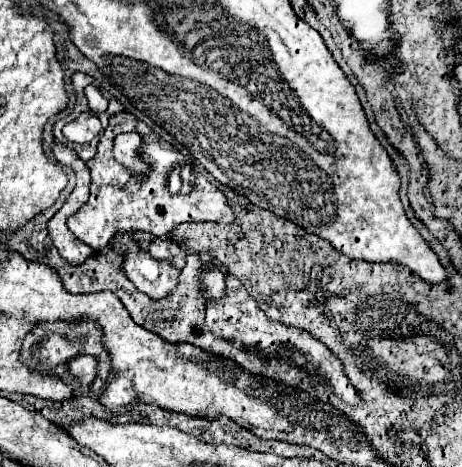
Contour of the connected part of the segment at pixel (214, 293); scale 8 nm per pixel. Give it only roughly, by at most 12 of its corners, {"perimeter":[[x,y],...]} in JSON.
{"perimeter":[[216,259],[204,263],[198,287],[204,303],[226,297],[226,273]]}

